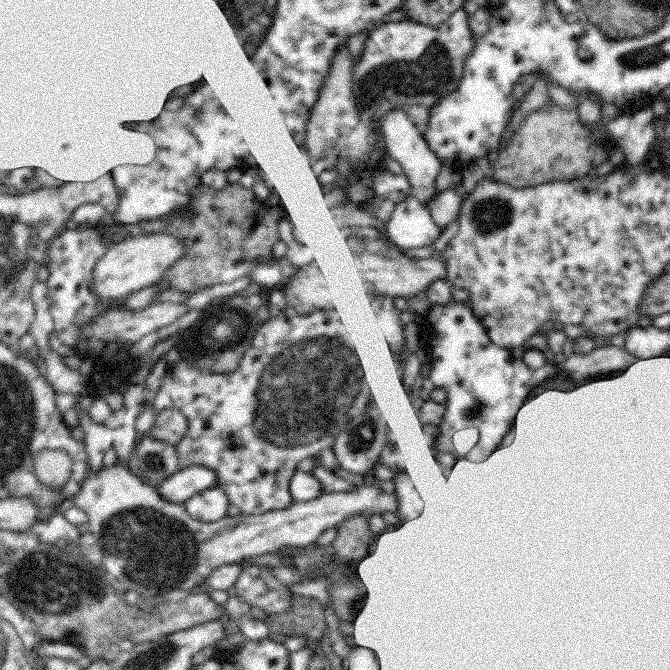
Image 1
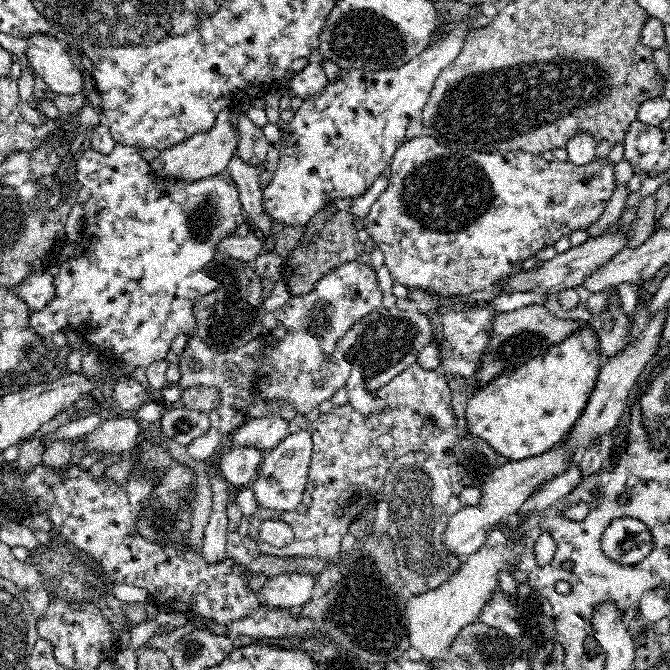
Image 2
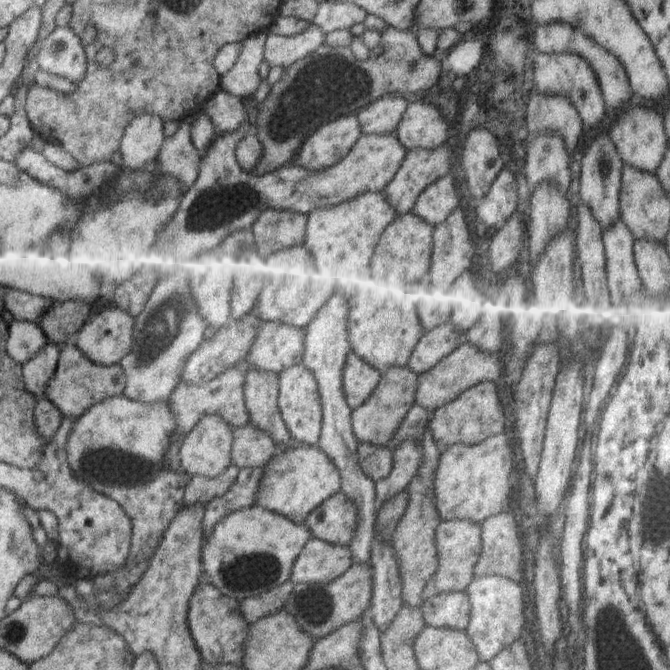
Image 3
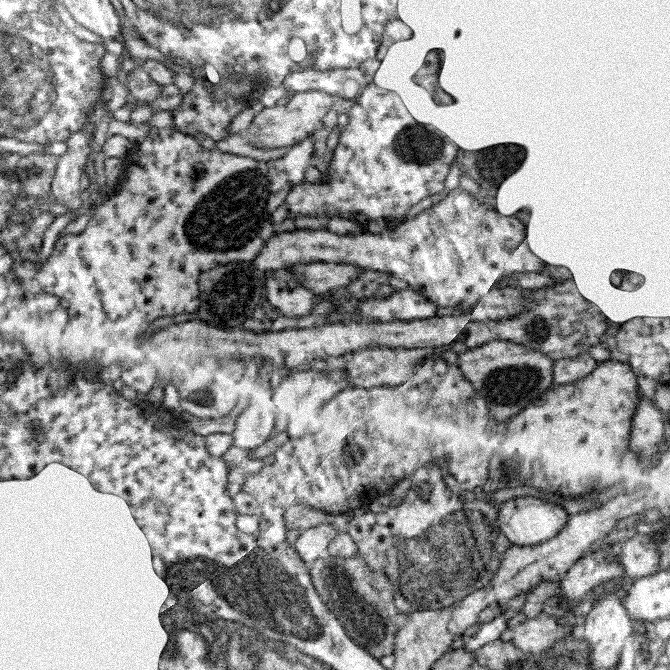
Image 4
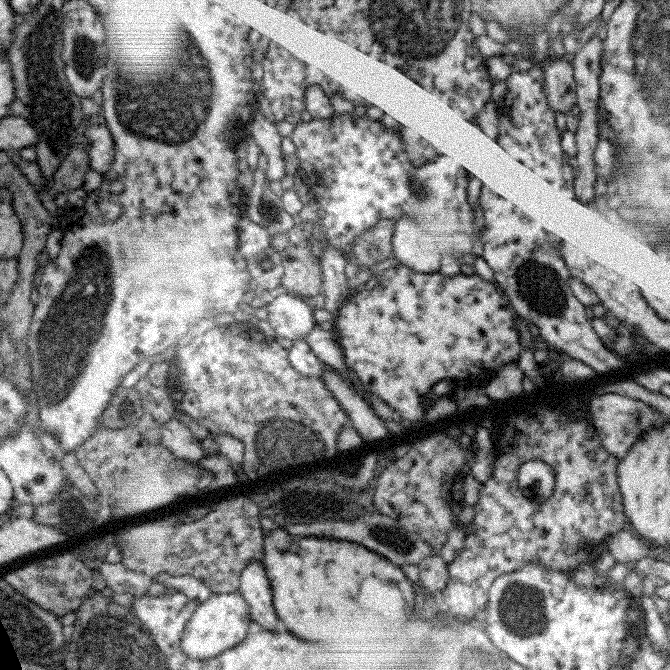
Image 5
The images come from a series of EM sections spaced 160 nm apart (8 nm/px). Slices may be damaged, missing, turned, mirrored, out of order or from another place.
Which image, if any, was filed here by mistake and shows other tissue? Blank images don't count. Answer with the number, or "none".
3

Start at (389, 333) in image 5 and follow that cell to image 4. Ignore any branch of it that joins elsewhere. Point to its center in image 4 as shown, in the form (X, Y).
(288, 297)

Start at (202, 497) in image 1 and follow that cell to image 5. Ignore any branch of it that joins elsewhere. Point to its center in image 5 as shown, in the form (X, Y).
(291, 317)

